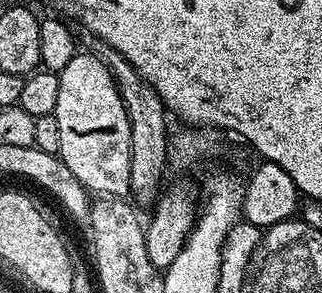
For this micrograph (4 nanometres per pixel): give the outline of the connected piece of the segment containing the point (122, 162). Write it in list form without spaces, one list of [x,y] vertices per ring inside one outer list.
[[[79,53],[64,65],[64,69],[58,72],[60,81],[60,93],[56,100],[56,126],[60,129],[60,149],[58,155],[72,169],[72,177],[80,181],[87,192],[95,193],[102,197],[126,197],[130,190],[130,122],[128,113],[124,109],[124,101],[118,92],[118,86],[106,63],[97,54],[85,55]]]

